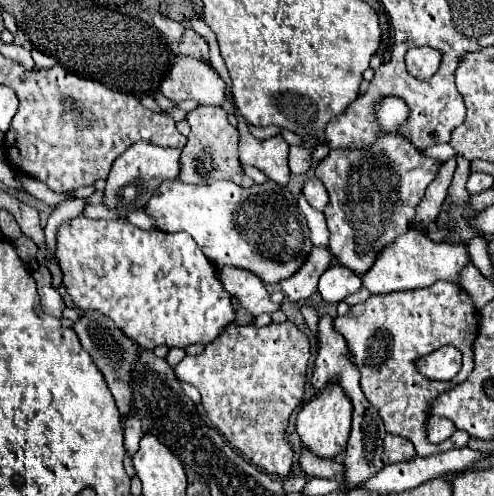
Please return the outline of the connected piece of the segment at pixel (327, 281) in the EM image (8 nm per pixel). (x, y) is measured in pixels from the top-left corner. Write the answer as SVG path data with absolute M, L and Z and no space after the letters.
M340 264L330 266L320 276L320 282L318 282L318 292L326 302L340 302L342 298L356 292L358 288L362 288L360 276Z

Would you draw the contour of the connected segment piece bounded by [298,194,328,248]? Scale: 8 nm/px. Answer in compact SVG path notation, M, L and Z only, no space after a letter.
M300 194L298 196L298 204L308 220L308 226L310 226L310 232L312 232L312 244L314 246L322 246L322 248L328 248L328 228L326 228L326 220L324 220L324 214L314 210L312 206L308 206L306 198Z

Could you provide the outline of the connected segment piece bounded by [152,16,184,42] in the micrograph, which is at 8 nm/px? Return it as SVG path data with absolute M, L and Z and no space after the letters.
M154 18L152 20L154 22L154 26L168 38L168 40L172 40L172 42L180 42L180 38L182 38L182 34L184 34L184 26L180 24L180 22L172 22L170 18Z

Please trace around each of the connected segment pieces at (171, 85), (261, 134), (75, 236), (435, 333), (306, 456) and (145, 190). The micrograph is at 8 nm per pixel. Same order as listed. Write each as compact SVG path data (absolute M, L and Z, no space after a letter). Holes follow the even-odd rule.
M174 56L174 66L162 82L162 94L174 102L196 100L206 106L220 106L224 98L224 80L202 60Z
M247 123L247 125L248 125L248 129L249 129L250 133L254 137L261 139L261 140L278 135L281 130L281 128L274 126L274 125L270 125L267 127L255 127L249 123Z
M80 214L58 228L56 258L64 272L66 292L74 304L82 310L98 310L110 316L110 320L142 348L152 350L162 344L168 348L186 348L196 342L210 344L236 320L234 298L222 288L216 266L204 256L188 232L168 234L158 228L140 230L128 224L128 220L92 220Z
M438 280L436 284L420 290L370 296L364 304L350 306L350 310L344 316L338 316L334 324L346 338L348 348L354 352L356 366L362 374L362 391L370 404L376 404L376 410L389 433L412 440L420 456L468 446L470 436L463 430L456 430L454 436L441 444L432 444L426 438L426 402L464 382L474 364L472 342L478 336L478 312L462 286ZM446 344L452 344L462 352L462 370L448 382L428 380L418 374L414 360Z
M302 446L300 450L300 458L298 458L300 468L304 470L306 476L318 476L318 478L328 478L332 480L336 474L344 472L342 464L336 464L334 460L324 460L320 456L316 456L314 452L308 452L308 448Z
M136 142L120 158L116 158L112 172L108 176L104 204L118 212L138 210L148 204L148 200L152 198L152 192L164 180L176 180L178 174L180 174L180 150L178 148L162 148L162 146L154 146L148 142Z

